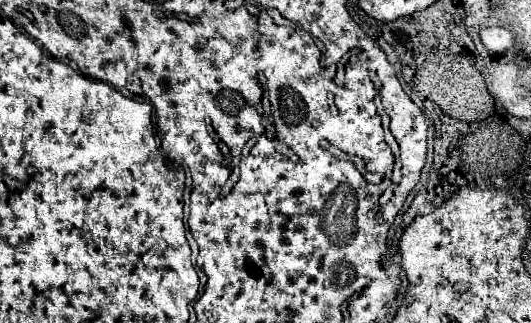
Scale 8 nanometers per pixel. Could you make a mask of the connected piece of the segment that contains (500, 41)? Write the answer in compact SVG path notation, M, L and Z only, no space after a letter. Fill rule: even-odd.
M488 27L480 33L480 37L482 37L484 47L492 53L502 53L502 51L510 49L514 43L514 35L502 27Z

